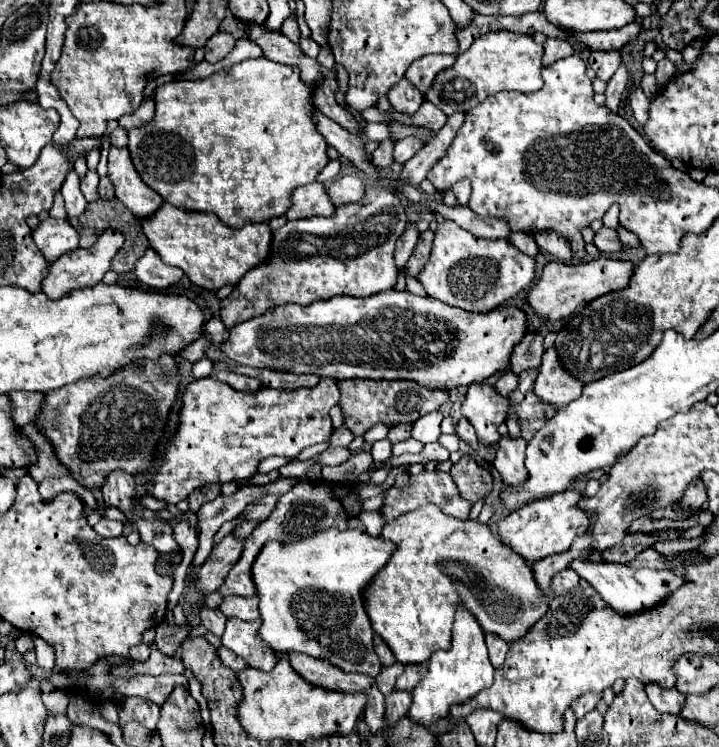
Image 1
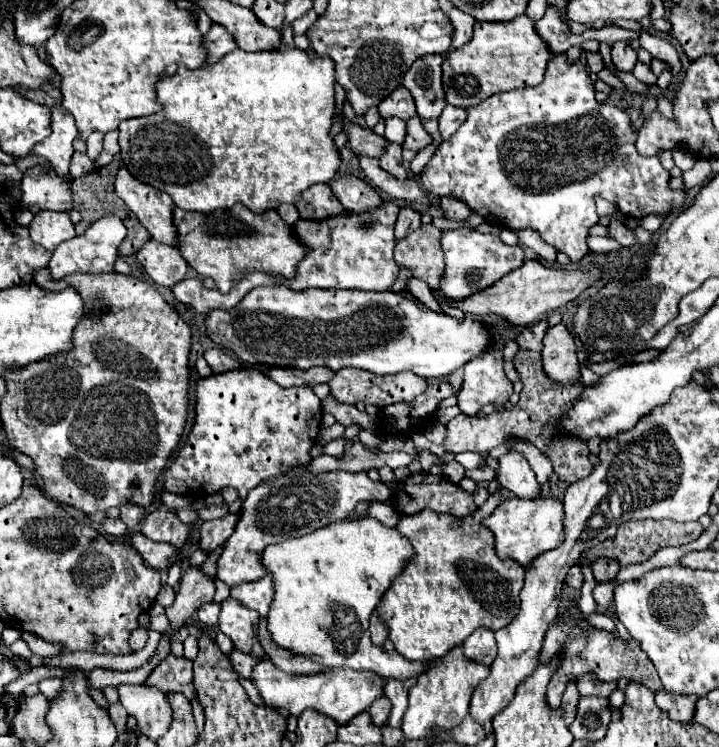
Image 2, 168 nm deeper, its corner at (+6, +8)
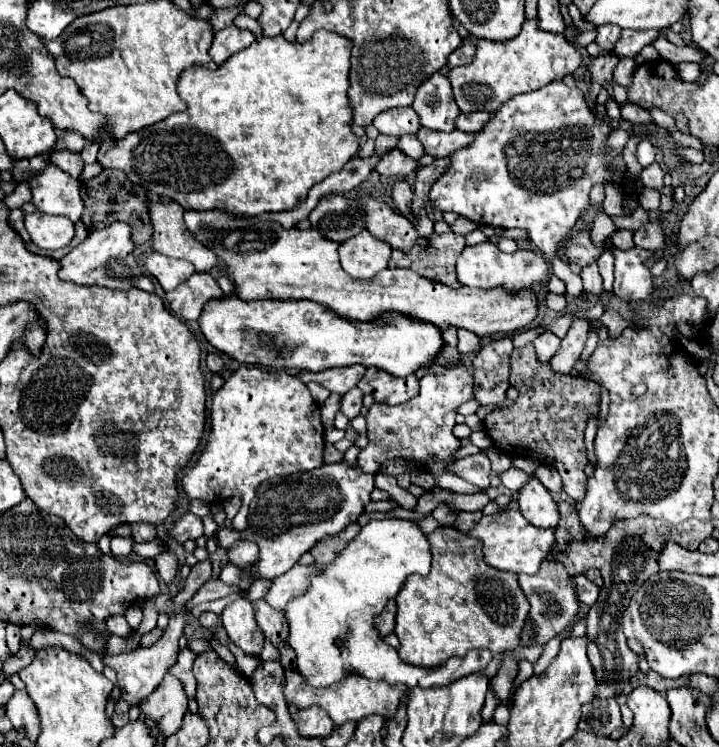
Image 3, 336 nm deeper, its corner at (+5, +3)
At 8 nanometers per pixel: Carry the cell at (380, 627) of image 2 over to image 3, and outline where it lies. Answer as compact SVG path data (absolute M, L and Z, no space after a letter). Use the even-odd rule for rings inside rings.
M391 599L385 607L385 611L375 619L375 629L379 631L381 637L393 633L393 625L395 625L395 613L397 613L397 607L395 607L395 601Z

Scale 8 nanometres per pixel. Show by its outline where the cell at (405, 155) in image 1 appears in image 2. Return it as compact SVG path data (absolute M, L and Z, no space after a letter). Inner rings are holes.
M418 116L408 120L408 134L406 134L406 142L402 144L402 148L410 148L410 150L422 150L428 144L432 144L432 136L424 130L422 122Z

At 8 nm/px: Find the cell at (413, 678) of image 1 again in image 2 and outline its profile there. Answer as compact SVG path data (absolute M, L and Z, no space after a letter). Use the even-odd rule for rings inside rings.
M386 680L386 696L388 700L392 702L392 712L390 712L390 718L388 718L388 726L390 728L398 728L402 724L402 716L408 708L408 690L410 690L410 684L412 680Z

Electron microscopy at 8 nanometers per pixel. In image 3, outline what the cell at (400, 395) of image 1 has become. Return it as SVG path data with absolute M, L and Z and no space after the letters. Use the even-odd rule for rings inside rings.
M365 369L363 379L357 383L357 387L371 395L377 403L385 405L399 405L407 403L419 393L419 379L415 375L411 377L387 377L387 373L379 369Z

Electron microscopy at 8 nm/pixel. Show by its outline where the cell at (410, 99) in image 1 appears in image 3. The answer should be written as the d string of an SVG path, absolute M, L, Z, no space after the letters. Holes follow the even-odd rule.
M399 107L399 109L387 109L375 117L373 125L379 129L379 133L385 135L403 135L403 133L417 133L421 127L419 115L413 107Z

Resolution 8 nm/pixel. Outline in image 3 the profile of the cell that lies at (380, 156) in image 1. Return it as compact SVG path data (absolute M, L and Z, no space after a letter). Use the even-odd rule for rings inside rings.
M397 179L397 181L393 183L393 201L397 203L397 209L399 209L403 215L407 215L407 219L411 219L411 215L409 215L411 197L413 197L411 185L409 185L405 179Z

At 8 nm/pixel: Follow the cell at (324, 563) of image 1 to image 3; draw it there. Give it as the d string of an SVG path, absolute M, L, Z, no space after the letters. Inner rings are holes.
M389 517L389 519L371 519L365 527L361 527L359 535L353 537L341 553L337 553L333 563L321 565L317 573L311 573L307 593L303 597L289 601L285 607L285 619L289 623L289 633L291 633L289 645L295 651L295 667L307 679L307 683L315 687L331 687L333 683L341 681L347 675L361 675L365 679L385 679L387 683L403 683L411 689L415 685L441 687L459 677L481 673L493 659L493 653L487 649L471 649L463 657L451 657L443 665L437 665L435 669L425 669L401 661L397 651L391 645L387 645L379 637L379 633L375 633L373 619L385 609L389 599L393 599L399 593L407 577L413 573L427 575L429 569L431 569L431 551L425 533L407 519Z

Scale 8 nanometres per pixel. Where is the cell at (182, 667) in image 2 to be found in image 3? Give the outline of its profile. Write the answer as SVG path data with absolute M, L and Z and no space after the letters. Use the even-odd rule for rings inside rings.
M183 649L181 653L179 653L179 657L177 657L177 661L175 661L175 665L169 669L169 673L173 675L173 677L177 677L181 683L183 683L183 687L185 687L185 693L187 693L187 697L189 699L193 699L195 697L195 677L193 677L193 661L195 661L195 653L193 651L189 651L189 649Z

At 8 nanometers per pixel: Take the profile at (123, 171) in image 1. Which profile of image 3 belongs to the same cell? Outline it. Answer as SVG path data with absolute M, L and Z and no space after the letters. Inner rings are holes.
M149 203L153 225L153 249L177 259L187 259L197 271L209 271L217 265L215 253L195 241L183 223L185 209L177 203Z

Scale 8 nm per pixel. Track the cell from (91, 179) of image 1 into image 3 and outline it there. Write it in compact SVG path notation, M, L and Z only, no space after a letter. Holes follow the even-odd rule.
M53 149L49 159L51 159L53 165L57 165L57 167L61 167L65 173L69 173L73 179L77 179L77 181L81 179L81 173L83 173L85 163L83 163L83 159L81 159L79 153L71 153L71 151L67 151L67 149Z

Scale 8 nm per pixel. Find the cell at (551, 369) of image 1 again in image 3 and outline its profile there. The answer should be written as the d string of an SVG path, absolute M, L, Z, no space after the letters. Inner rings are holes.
M575 319L573 321L573 325L569 327L567 335L561 341L561 347L557 349L557 353L549 361L551 369L555 369L557 373L571 373L573 371L573 367L579 361L579 355L585 347L587 331L589 331L587 319Z

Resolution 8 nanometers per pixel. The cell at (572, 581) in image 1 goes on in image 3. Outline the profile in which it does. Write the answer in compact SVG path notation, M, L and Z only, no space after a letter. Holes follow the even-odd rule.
M575 575L573 581L575 581L575 591L577 591L579 601L591 607L599 597L599 587L593 585L585 575Z

